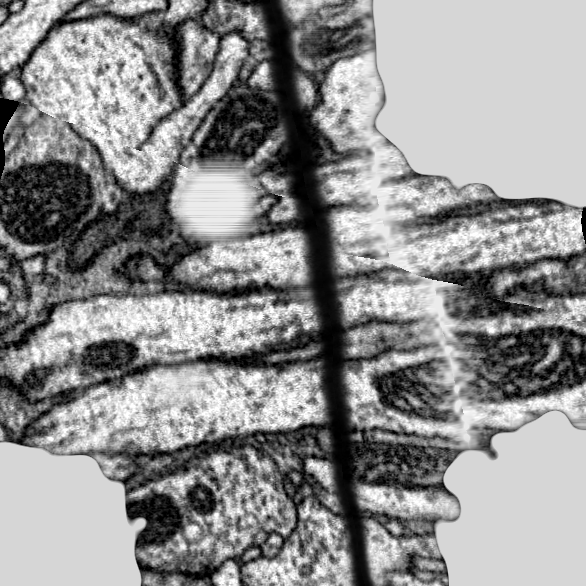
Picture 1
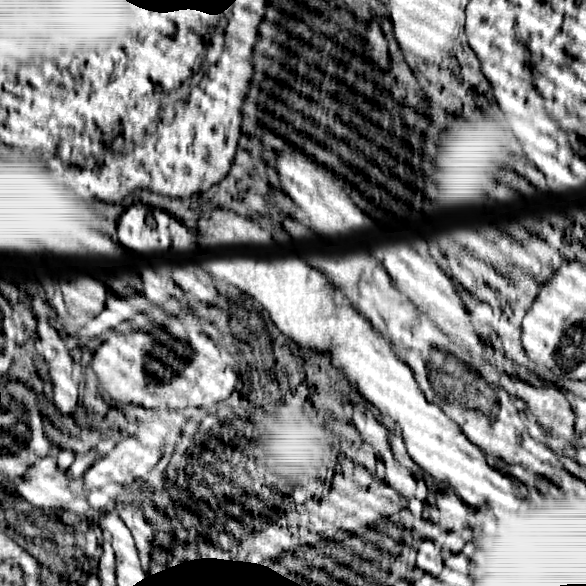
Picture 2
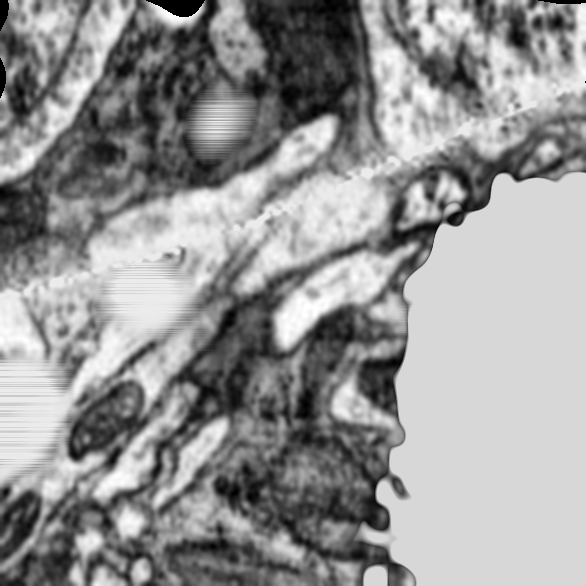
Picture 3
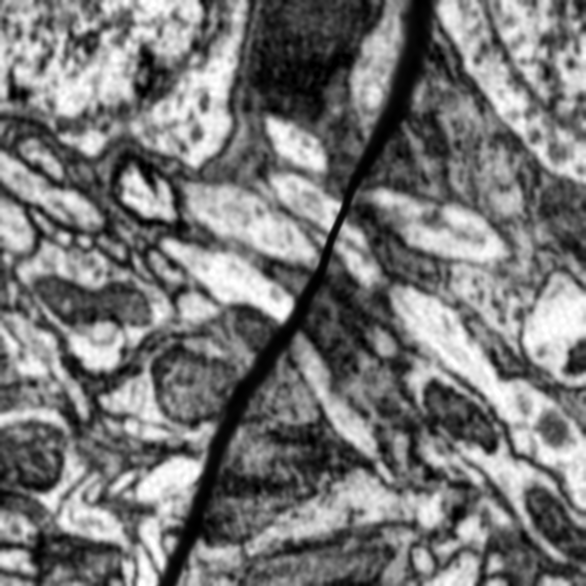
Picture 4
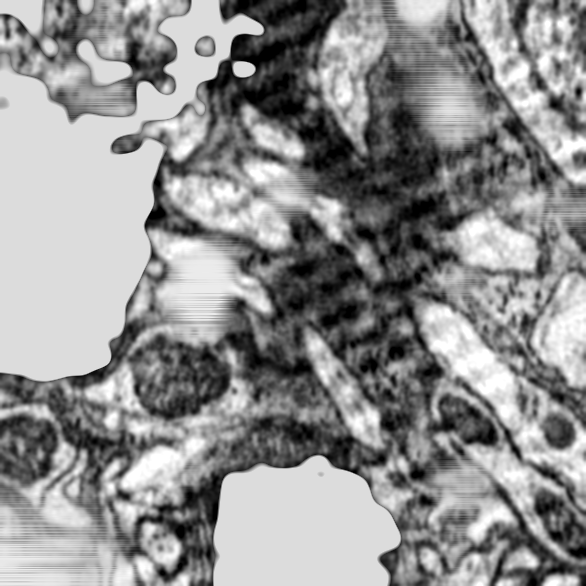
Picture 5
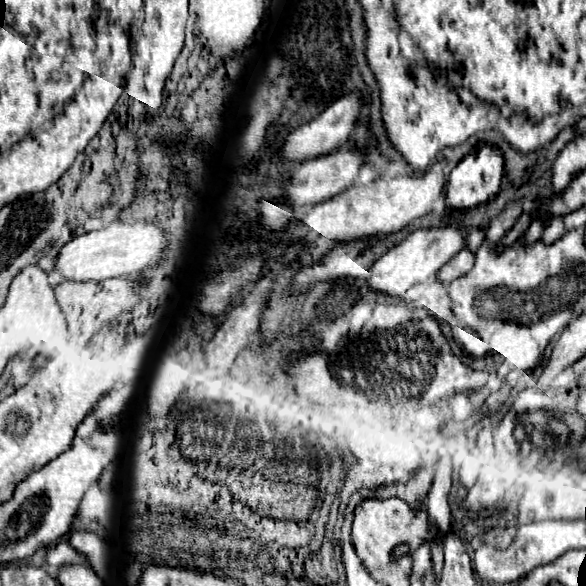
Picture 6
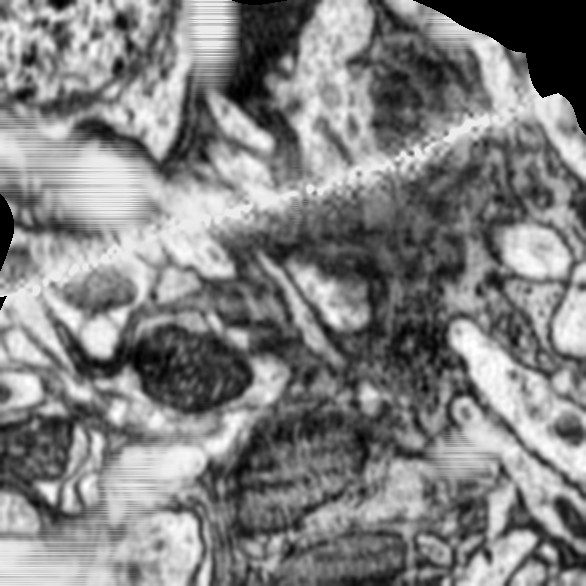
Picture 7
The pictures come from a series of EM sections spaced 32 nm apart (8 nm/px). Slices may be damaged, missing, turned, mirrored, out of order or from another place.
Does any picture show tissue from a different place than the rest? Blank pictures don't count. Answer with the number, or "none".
1

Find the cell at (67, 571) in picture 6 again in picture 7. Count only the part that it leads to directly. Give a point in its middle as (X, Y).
(531, 577)

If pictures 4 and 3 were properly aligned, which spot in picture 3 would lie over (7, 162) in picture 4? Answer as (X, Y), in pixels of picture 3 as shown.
(576, 162)

